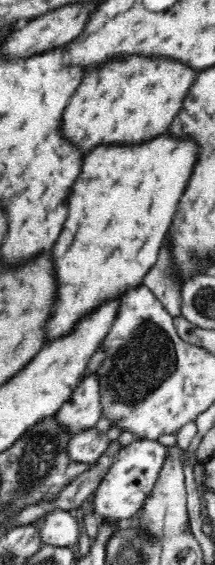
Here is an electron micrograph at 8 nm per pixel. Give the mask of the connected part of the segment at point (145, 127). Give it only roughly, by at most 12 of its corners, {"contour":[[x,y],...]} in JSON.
{"contour":[[116,56],[88,72],[64,138],[144,144],[164,134],[198,71]]}

